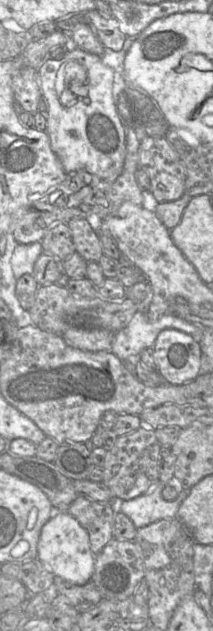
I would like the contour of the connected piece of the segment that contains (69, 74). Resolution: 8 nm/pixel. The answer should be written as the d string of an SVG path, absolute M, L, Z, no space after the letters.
M76 61L64 63L58 70L57 76L63 78L63 92L59 96L62 106L70 107L78 98L86 98L88 95L87 71Z

